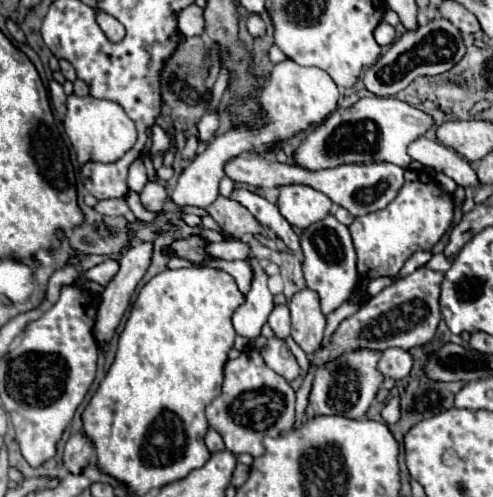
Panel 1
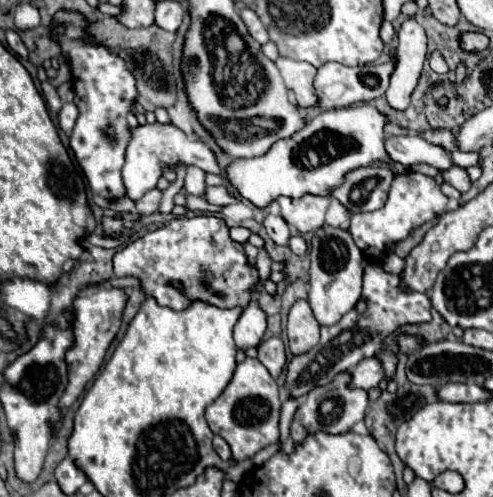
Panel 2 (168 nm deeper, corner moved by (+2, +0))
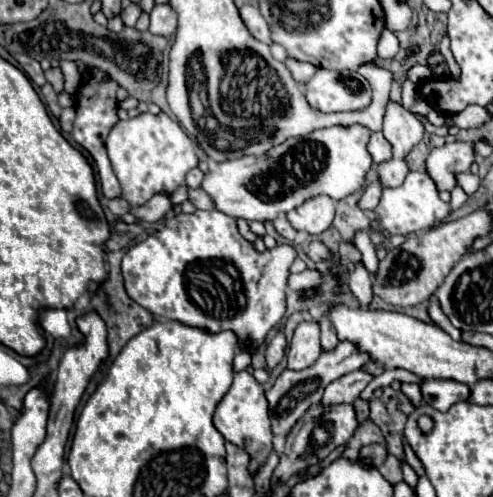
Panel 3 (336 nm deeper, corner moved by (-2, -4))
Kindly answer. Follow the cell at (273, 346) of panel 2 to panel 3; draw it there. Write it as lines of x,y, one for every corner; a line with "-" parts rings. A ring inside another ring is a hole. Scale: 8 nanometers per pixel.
280,327
280,331
268,343
268,349
266,349
266,361
268,361
270,369
274,369
278,365
278,361
284,357
284,351
286,351
286,337
284,337
284,329

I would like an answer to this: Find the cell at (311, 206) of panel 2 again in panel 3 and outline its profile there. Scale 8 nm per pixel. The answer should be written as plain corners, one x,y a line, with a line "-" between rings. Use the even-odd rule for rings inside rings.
318,195
304,201
300,207
288,213
288,221
296,231
322,233
332,225
334,201
328,195

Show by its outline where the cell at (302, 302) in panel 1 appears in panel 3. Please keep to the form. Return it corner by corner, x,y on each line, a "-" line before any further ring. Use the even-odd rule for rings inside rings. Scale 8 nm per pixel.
300,323
288,349
288,369
300,371
316,363
320,357
320,329
316,323

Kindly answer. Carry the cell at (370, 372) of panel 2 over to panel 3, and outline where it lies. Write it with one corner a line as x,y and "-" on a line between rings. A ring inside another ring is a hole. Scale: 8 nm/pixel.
360,369
358,371
352,371
348,375
342,375
342,377
338,377
336,381
332,381
326,387
320,405
328,407
328,405
352,403
370,381
372,381
372,377
368,373
364,373
364,371
360,371

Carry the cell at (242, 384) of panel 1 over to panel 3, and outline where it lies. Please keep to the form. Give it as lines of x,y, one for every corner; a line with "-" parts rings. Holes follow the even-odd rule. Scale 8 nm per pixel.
240,371
234,375
232,387
226,391
226,395
222,397
222,401
218,403
216,413
214,413
214,427
224,435
224,439
252,455
252,463
250,463
252,473
258,471
258,467
266,461
266,457
272,451
274,435
270,431
268,401
264,397
264,391
266,389
248,371

